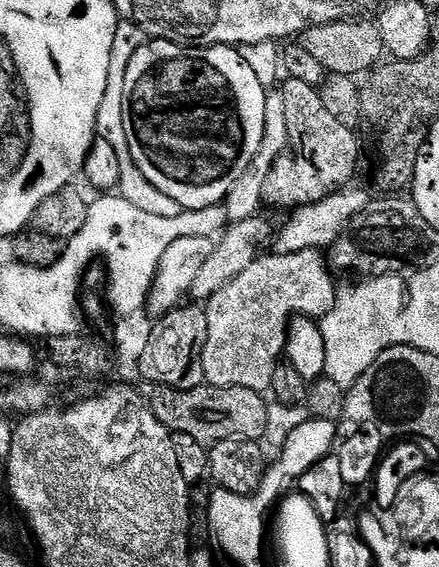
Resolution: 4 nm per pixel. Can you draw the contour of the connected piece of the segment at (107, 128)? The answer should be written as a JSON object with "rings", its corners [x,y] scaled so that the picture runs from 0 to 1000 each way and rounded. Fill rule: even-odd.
{"rings":[[[278,39],[264,48],[262,78],[253,95],[253,120],[244,134],[241,164],[226,185],[223,205],[219,206],[219,229],[226,242],[237,243],[267,270],[271,286],[271,325],[269,339],[276,347],[296,354],[323,374],[344,376],[362,383],[399,383],[417,376],[412,362],[401,353],[390,353],[387,346],[362,339],[321,307],[321,300],[303,286],[296,275],[294,254],[287,252],[285,229],[285,152],[287,123],[294,120],[296,106],[303,104],[305,92],[330,79],[337,72],[335,60],[319,46],[301,41]]]}

